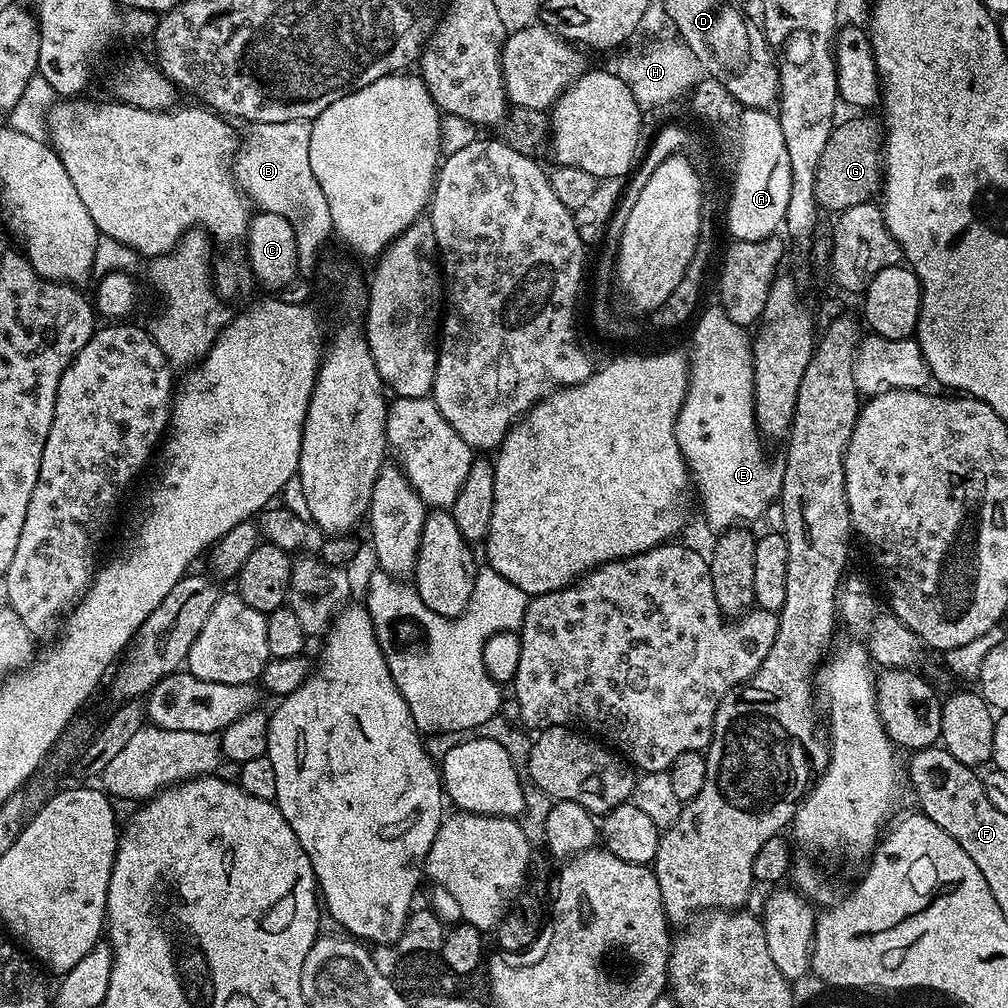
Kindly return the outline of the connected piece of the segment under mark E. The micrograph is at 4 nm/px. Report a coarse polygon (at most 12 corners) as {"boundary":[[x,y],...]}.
{"boundary":[[719,306],[691,325],[676,437],[712,534],[779,501],[752,341]]}

